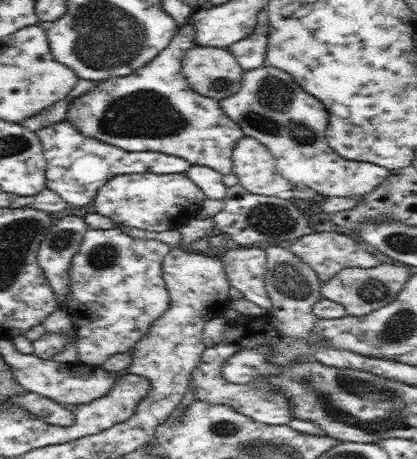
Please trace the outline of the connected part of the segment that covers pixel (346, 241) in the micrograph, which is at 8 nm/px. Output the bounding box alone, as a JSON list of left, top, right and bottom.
[288,230,381,284]

